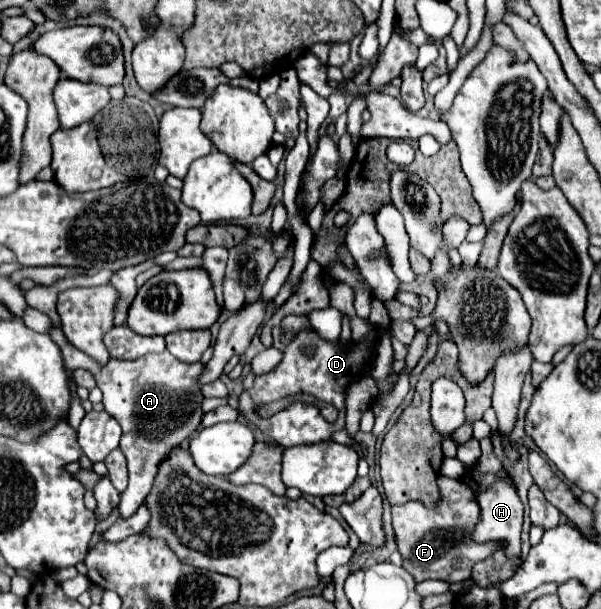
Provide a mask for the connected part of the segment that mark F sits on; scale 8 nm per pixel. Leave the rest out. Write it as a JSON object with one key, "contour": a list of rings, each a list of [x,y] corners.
{"contour":[[[439,476],[441,502],[435,508],[425,508],[419,500],[393,506],[393,532],[397,548],[403,556],[403,568],[407,568],[417,582],[437,578],[449,582],[463,582],[471,578],[471,570],[477,562],[485,560],[497,552],[501,542],[475,542],[471,538],[475,526],[479,524],[481,508],[477,504],[475,492],[461,480],[451,480]]]}

